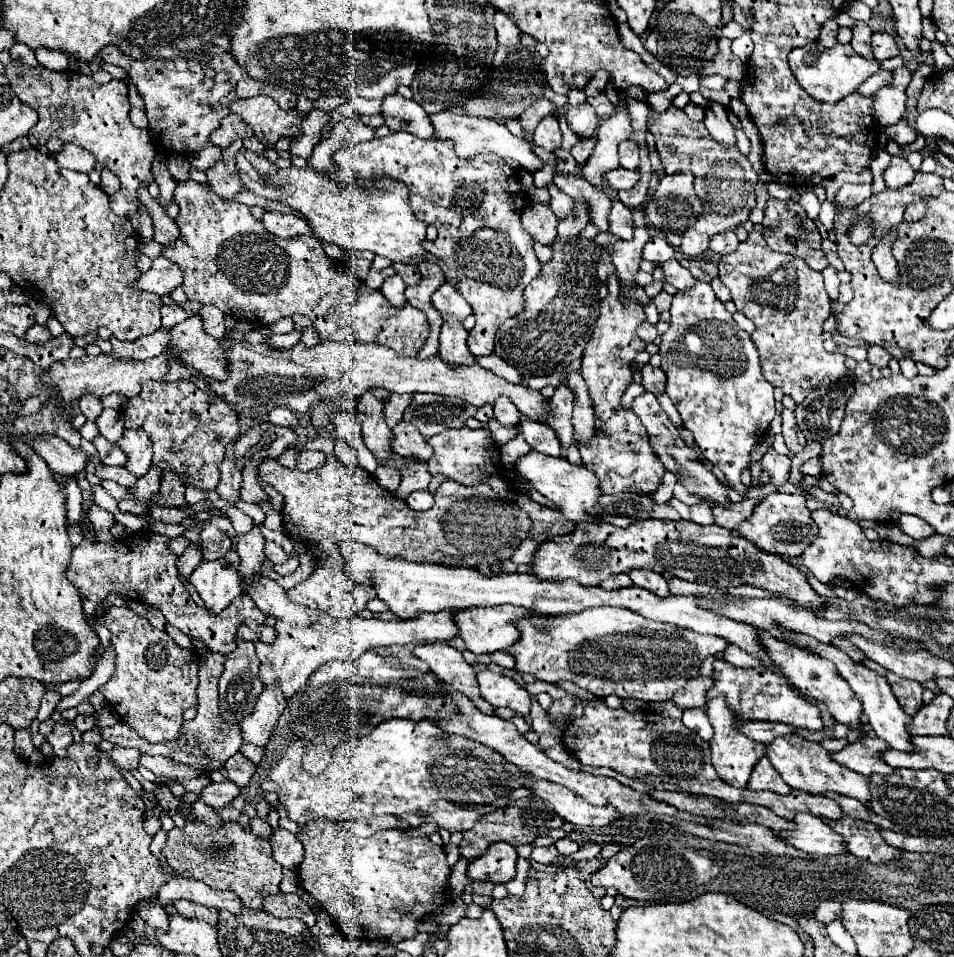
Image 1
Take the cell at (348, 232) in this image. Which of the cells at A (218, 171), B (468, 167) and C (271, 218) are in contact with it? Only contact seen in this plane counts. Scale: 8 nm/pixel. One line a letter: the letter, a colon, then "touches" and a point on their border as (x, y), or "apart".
A: touches (240, 180)
B: touches (380, 178)
C: touches (308, 223)

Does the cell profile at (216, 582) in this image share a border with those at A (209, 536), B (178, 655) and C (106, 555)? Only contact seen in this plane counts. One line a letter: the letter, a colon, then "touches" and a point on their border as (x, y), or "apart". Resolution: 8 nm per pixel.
A: touches (219, 557)
B: apart
C: touches (224, 608)

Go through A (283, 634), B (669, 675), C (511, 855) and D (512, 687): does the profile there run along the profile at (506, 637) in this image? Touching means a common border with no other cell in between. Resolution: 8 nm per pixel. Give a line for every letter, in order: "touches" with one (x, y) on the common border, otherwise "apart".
A: touches (456, 623)
B: touches (519, 629)
C: apart
D: apart

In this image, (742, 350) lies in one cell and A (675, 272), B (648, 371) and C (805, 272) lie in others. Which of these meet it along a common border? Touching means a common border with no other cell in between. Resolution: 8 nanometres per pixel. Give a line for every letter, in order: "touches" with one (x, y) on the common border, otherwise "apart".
A: touches (688, 288)
B: touches (665, 378)
C: touches (759, 362)

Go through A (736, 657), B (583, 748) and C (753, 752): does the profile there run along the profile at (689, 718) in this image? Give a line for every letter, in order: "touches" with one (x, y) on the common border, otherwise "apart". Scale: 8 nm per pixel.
A: apart
B: touches (694, 731)
C: touches (710, 723)

